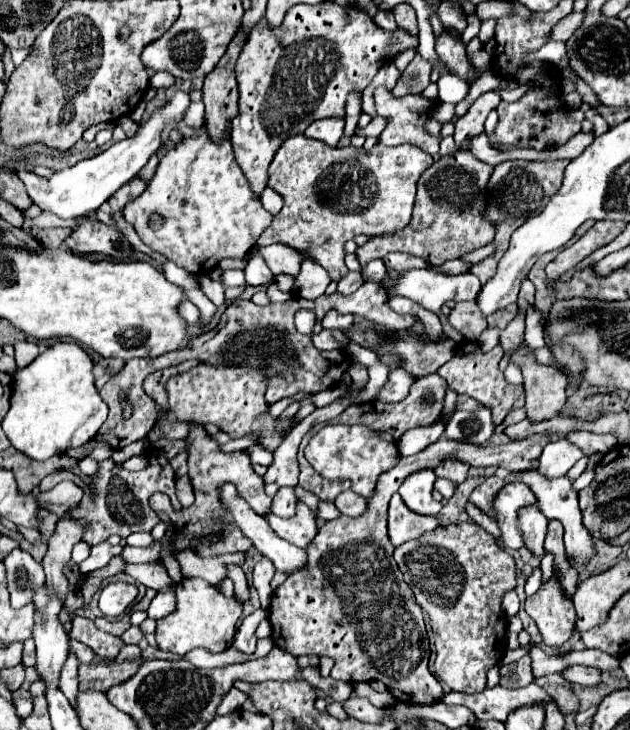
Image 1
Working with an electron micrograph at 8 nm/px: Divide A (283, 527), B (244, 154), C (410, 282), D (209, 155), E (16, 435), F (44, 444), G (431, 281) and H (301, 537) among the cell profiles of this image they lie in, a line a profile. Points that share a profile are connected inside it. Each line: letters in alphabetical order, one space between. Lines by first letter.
A H
B
C G
D
E F

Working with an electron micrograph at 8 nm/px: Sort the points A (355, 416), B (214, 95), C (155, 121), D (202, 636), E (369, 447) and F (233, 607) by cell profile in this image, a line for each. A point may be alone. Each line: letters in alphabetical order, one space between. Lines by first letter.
A
B
C
D F
E

